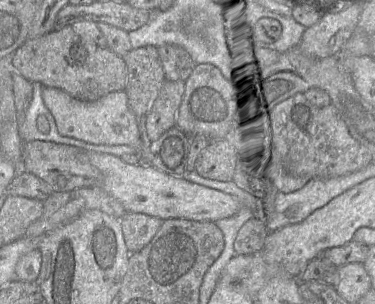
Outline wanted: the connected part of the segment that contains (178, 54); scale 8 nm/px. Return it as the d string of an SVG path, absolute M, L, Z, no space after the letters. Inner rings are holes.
M172 44L158 46L157 49L165 73L165 79L186 81L196 66L190 54L184 48Z

